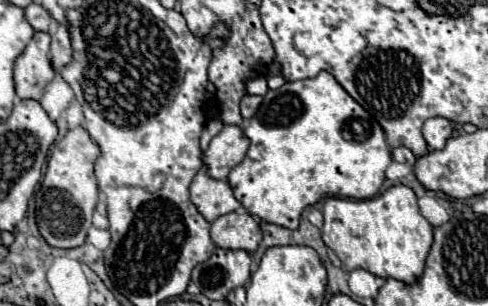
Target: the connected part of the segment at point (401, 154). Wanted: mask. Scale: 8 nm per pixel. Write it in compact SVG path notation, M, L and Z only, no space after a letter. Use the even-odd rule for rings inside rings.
M400 146L400 148L392 148L392 160L394 160L394 162L408 164L408 166L414 166L414 162L416 162L416 156L414 156L414 154L412 154L408 148Z

